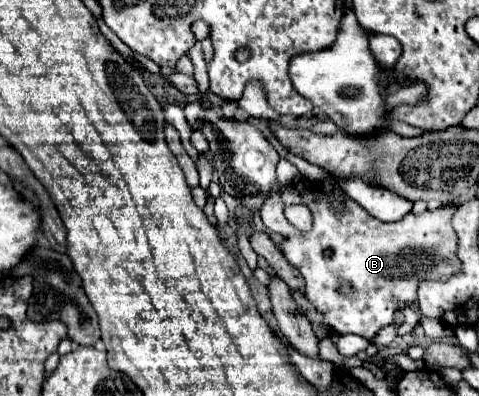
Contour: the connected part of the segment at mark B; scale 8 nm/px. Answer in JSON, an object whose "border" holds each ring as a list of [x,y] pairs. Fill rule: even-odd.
{"border":[[[301,179],[293,185],[281,185],[267,201],[263,203],[261,215],[263,223],[269,231],[281,235],[281,253],[285,259],[297,267],[305,279],[305,299],[323,313],[325,325],[331,327],[339,335],[355,333],[365,339],[371,339],[377,335],[379,329],[395,325],[397,317],[391,313],[391,297],[395,297],[401,305],[411,305],[417,301],[417,283],[423,279],[433,279],[433,281],[447,281],[457,269],[459,269],[459,259],[457,259],[457,233],[451,225],[451,217],[455,213],[457,205],[449,203],[443,205],[435,211],[423,211],[419,215],[407,213],[401,221],[397,223],[385,223],[375,217],[371,217],[359,203],[351,201],[349,197],[343,199],[343,213],[337,213],[333,209],[333,199],[325,195],[321,183]],[[289,205],[307,205],[313,213],[313,227],[307,233],[301,233],[295,229],[283,215],[285,207]],[[411,269],[411,277],[405,277],[403,273]]]}

